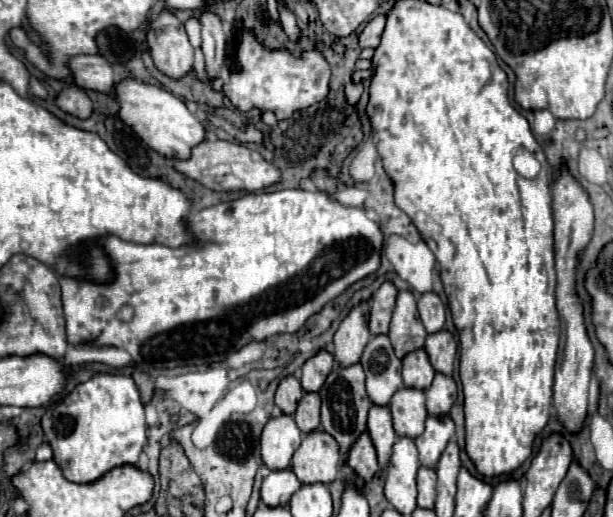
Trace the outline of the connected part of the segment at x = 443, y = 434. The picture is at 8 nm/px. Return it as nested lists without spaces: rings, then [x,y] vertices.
[[[429,414],[429,418],[425,420],[425,432],[419,438],[415,438],[421,464],[427,468],[435,468],[447,442],[453,440],[453,436],[455,436],[455,424],[451,416],[435,418]]]

